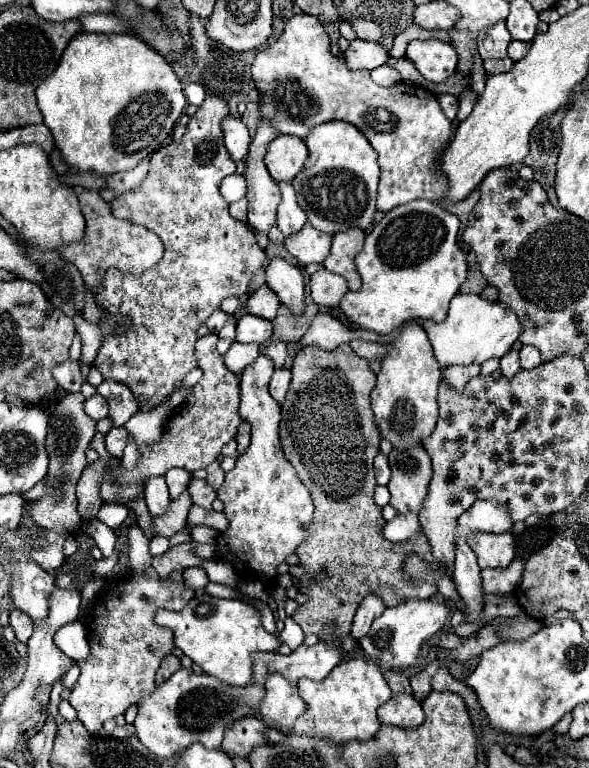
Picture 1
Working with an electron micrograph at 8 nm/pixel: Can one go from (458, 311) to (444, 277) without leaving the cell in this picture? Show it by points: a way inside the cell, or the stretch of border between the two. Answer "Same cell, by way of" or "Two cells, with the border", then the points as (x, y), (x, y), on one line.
Two cells, with the border (423, 321), (433, 321), (434, 323), (443, 322), (443, 320), (445, 320), (445, 318), (447, 317), (451, 300), (458, 293), (460, 293)

